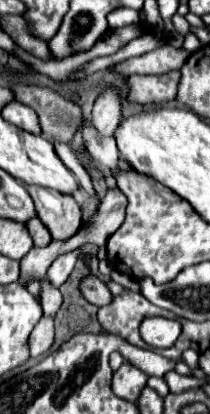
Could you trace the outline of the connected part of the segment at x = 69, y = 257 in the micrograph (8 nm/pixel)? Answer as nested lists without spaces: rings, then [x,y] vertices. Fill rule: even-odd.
[[[74,250],[74,252],[68,252],[68,254],[64,254],[64,256],[58,256],[58,258],[52,262],[52,266],[48,268],[48,274],[46,274],[48,282],[50,282],[52,286],[60,288],[60,286],[68,280],[68,276],[70,276],[70,272],[72,272],[76,260],[78,260],[78,256],[80,256],[80,250]]]

